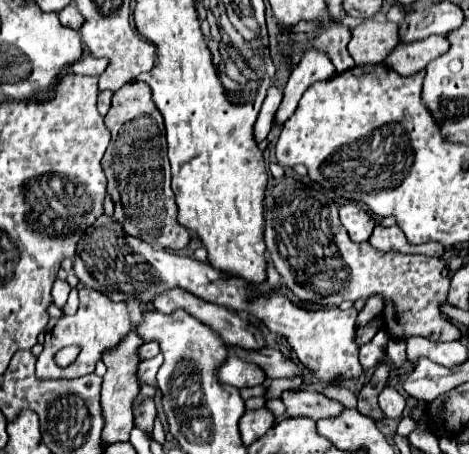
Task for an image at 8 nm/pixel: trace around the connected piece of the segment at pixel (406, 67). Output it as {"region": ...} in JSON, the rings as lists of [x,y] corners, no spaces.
{"region":[[[441,35],[415,43],[399,43],[385,59],[385,65],[395,69],[401,77],[411,77],[423,71],[429,61],[447,53],[447,49],[449,49],[449,41],[447,37]]]}

